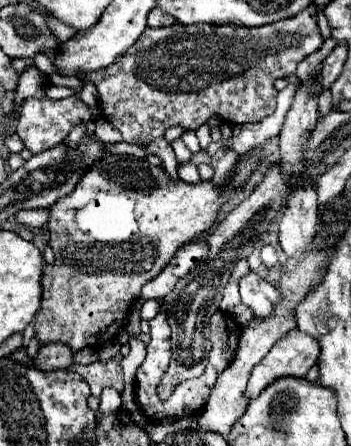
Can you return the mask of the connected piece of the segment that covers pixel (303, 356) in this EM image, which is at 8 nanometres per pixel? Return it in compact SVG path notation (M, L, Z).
M294 330L292 334L278 340L272 350L262 358L262 362L252 370L252 376L246 386L246 398L254 400L260 392L276 382L280 376L286 378L304 378L306 372L316 364L316 354L320 346L308 334Z

